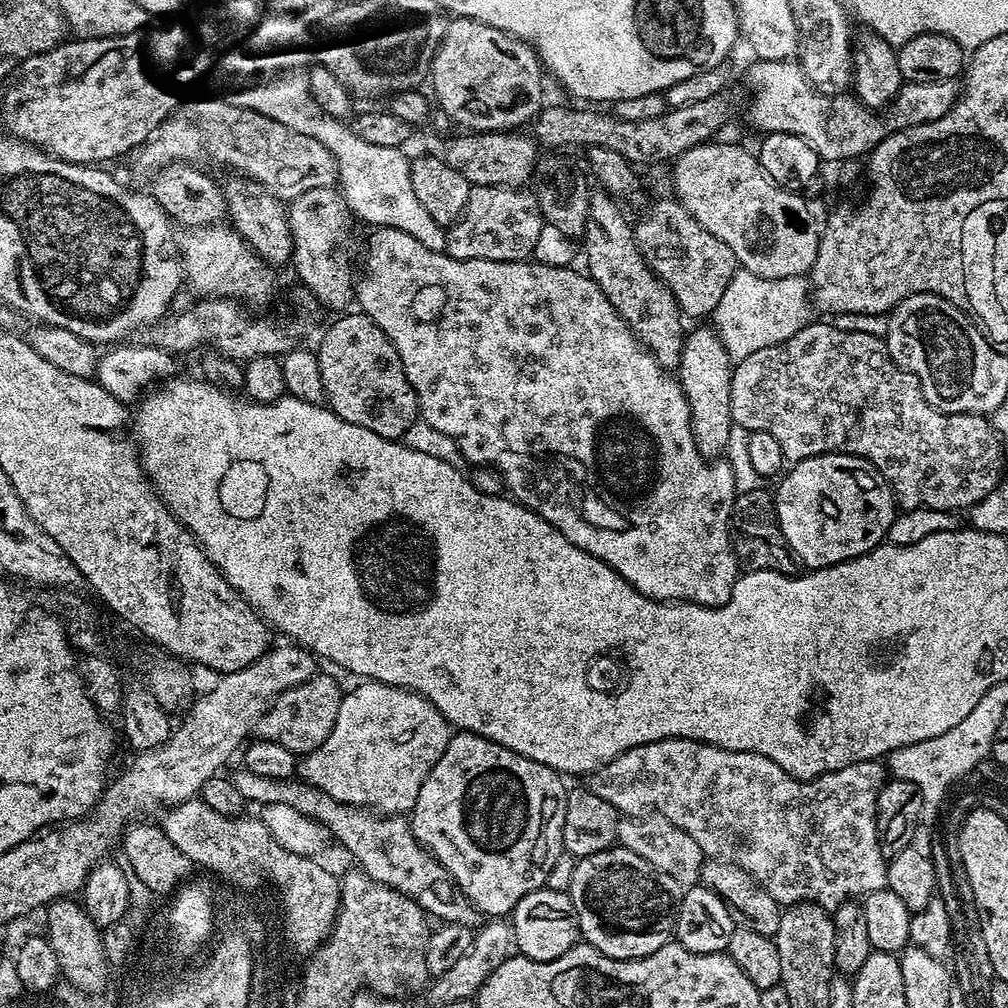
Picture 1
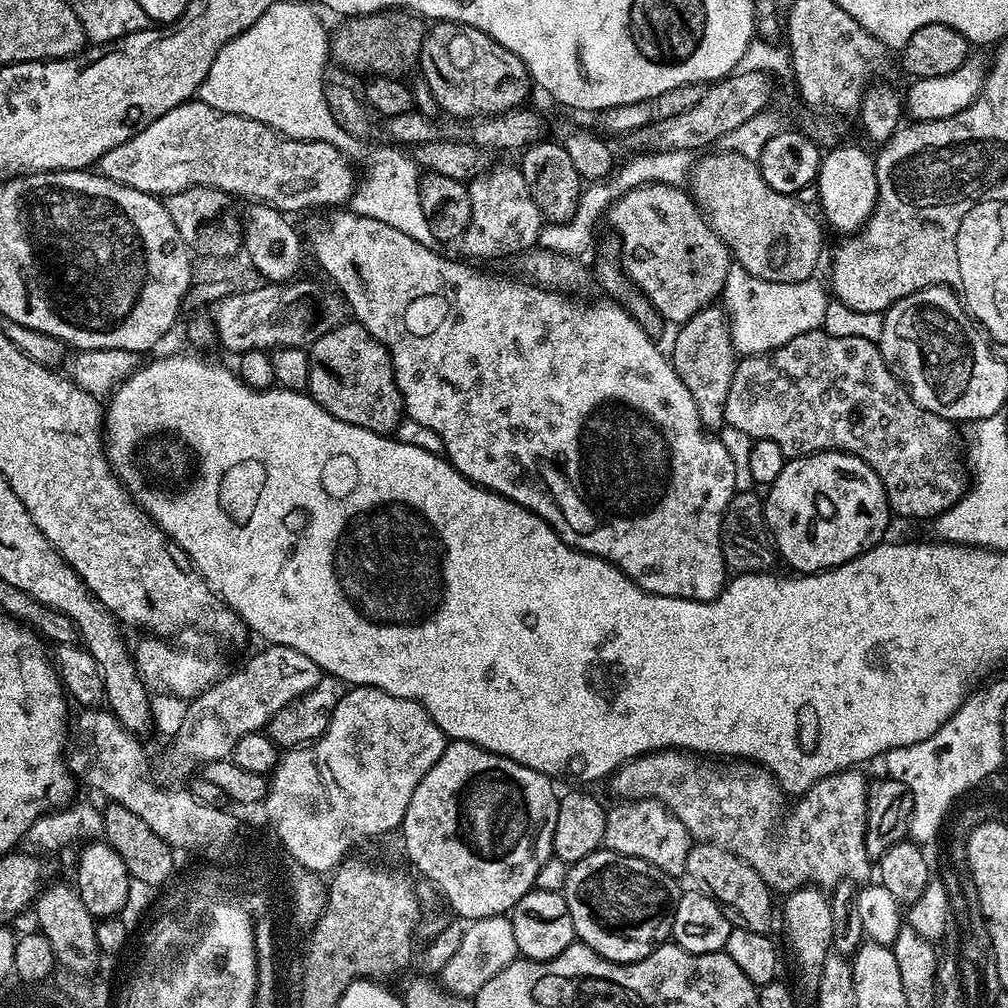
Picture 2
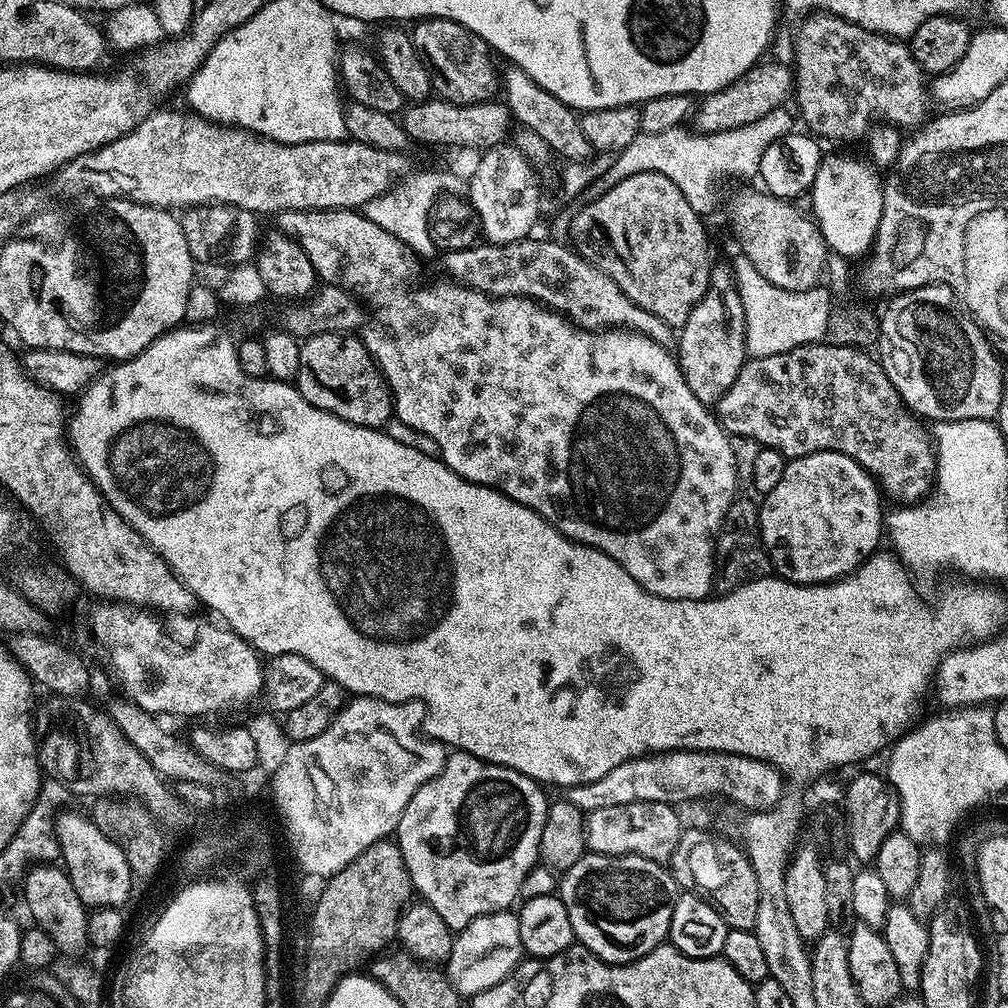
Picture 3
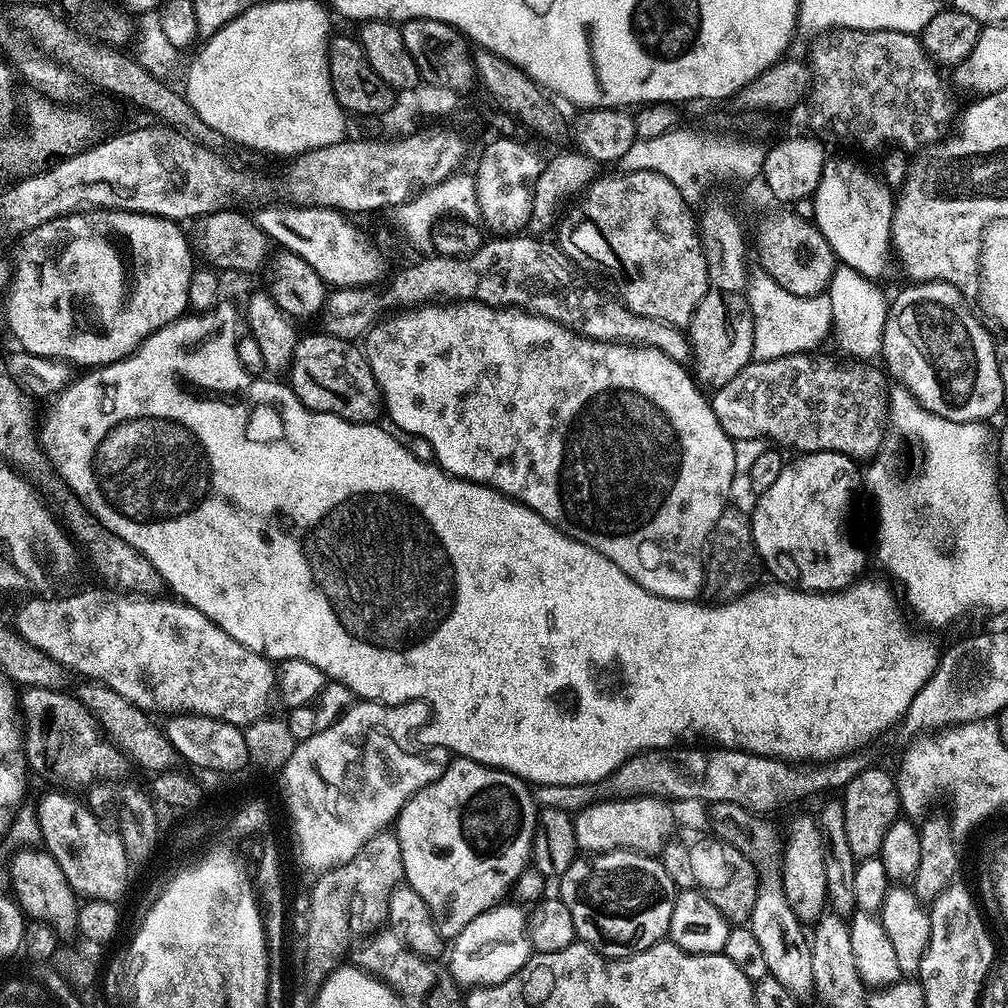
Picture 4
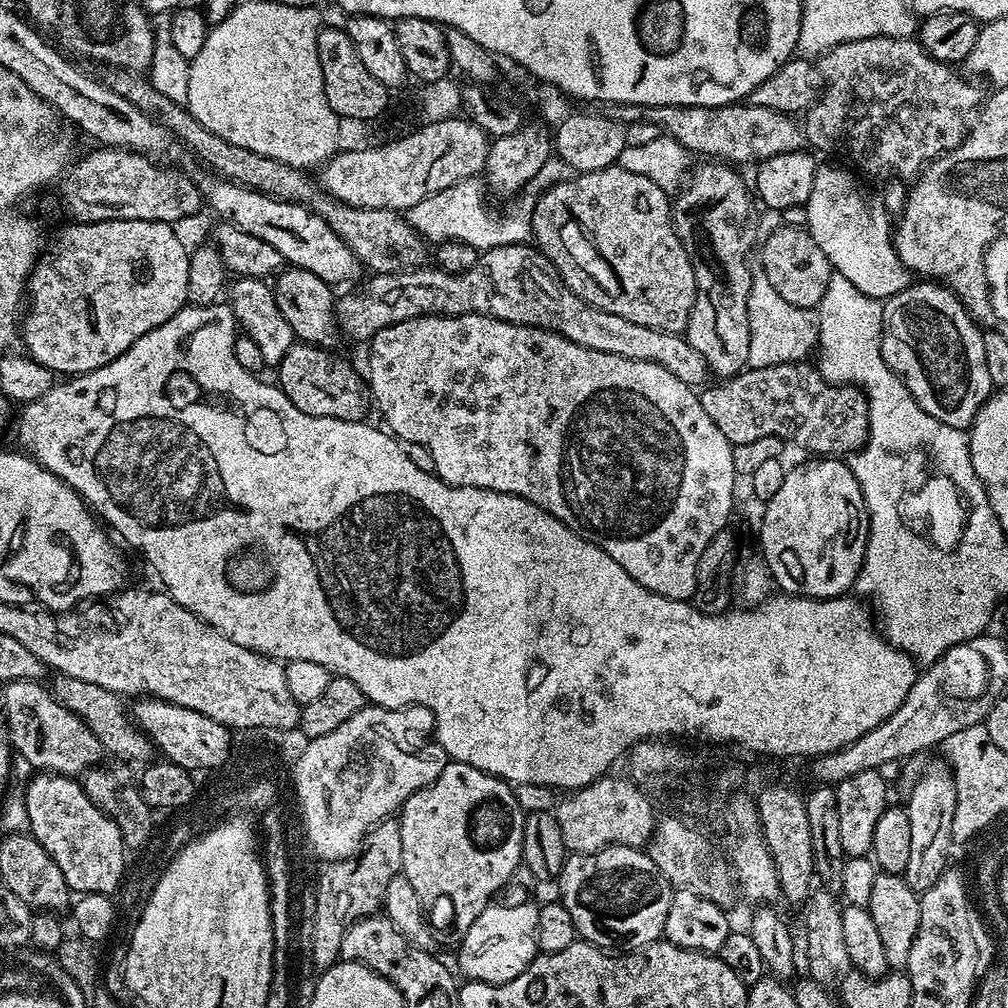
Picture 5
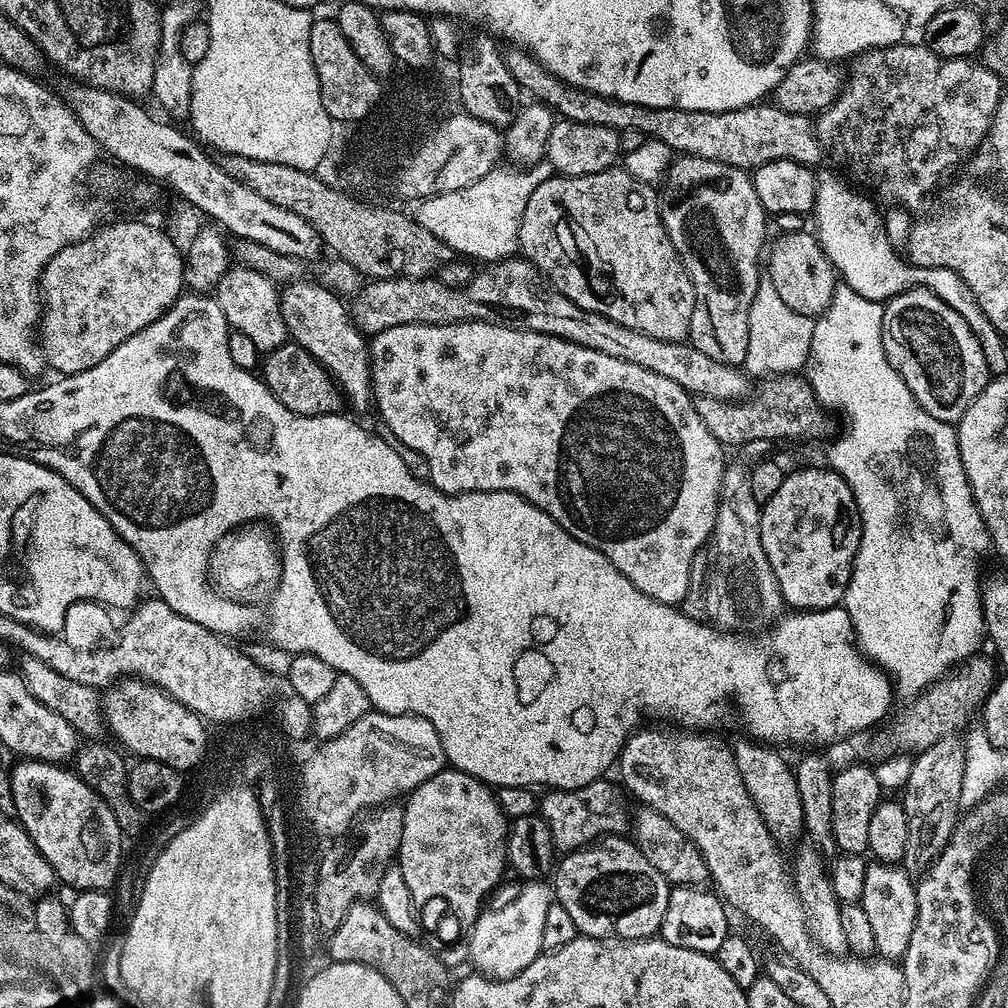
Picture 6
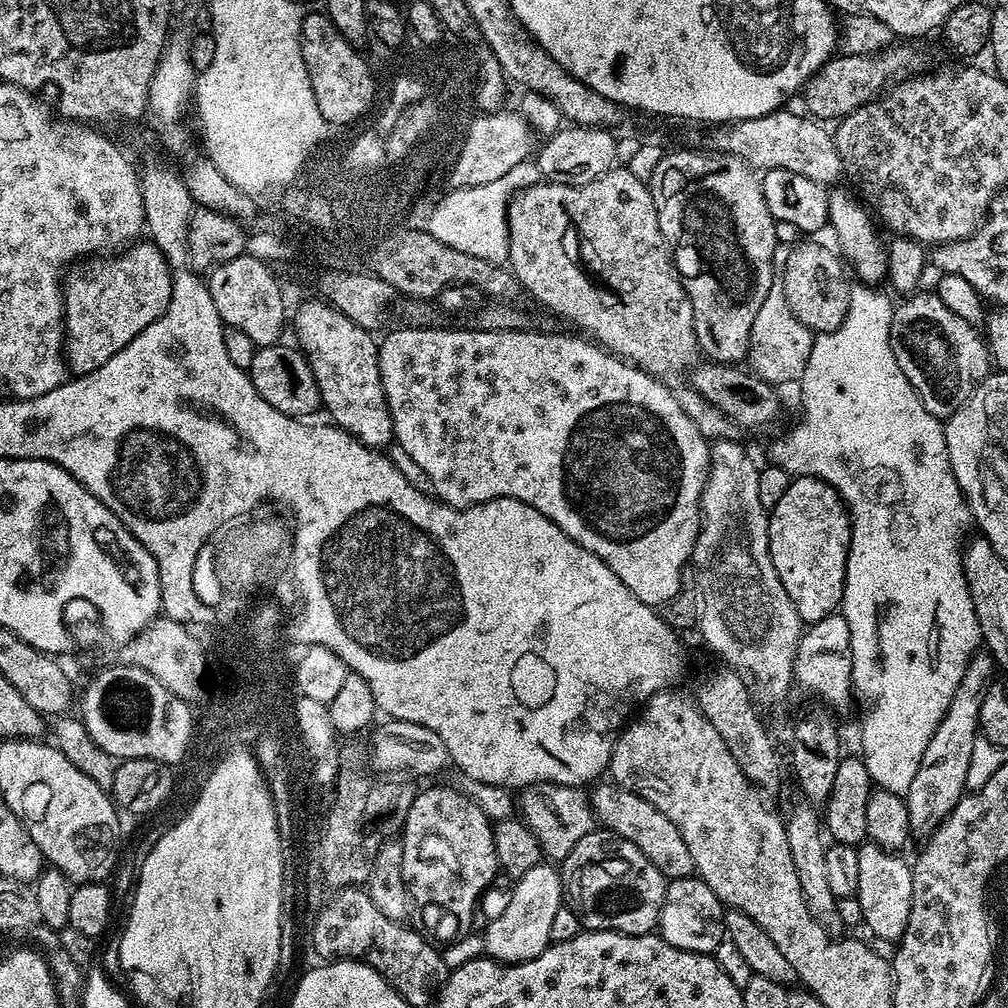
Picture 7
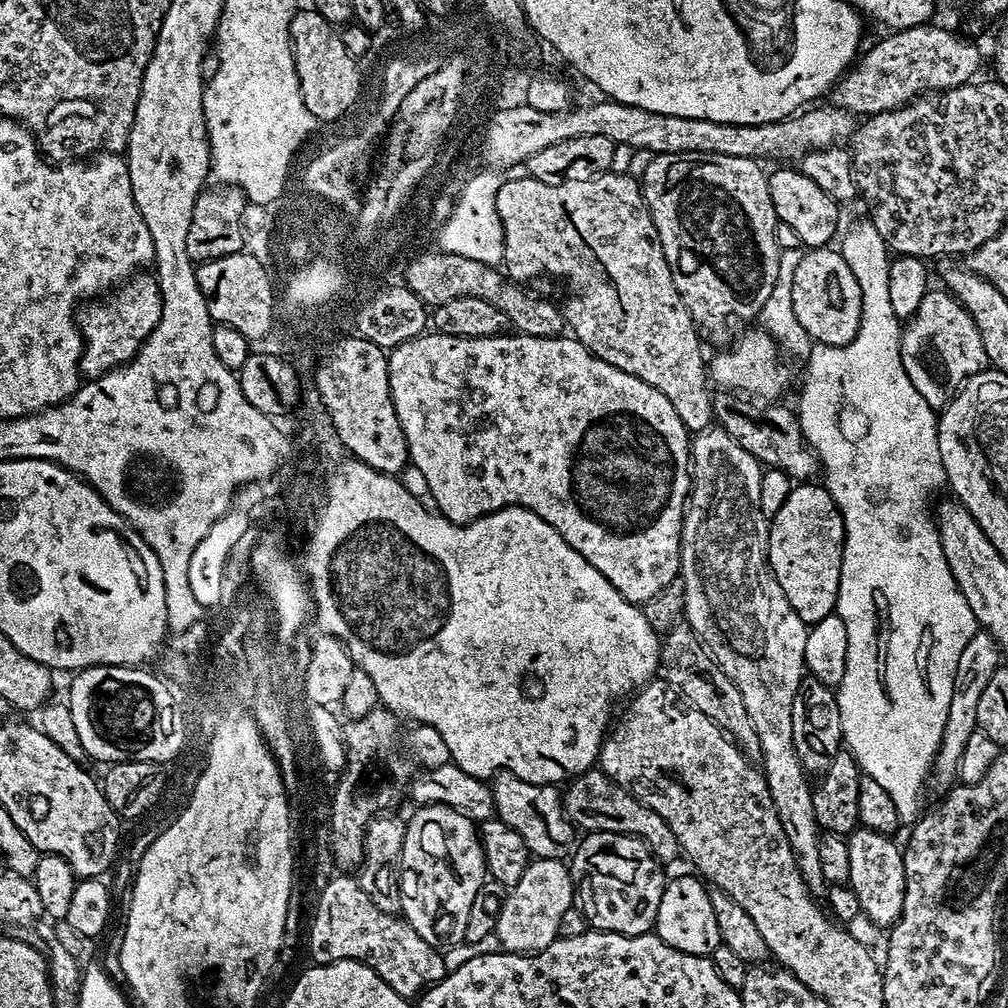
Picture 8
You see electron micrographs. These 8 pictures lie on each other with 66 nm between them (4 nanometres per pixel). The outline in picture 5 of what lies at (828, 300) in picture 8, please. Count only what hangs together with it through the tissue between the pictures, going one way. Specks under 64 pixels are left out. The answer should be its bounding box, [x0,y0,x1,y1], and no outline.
[762,227,834,309]

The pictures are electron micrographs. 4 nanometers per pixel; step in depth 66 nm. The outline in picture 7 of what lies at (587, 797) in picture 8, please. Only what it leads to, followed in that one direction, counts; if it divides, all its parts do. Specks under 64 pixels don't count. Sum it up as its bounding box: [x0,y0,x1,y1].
[590,782,693,880]

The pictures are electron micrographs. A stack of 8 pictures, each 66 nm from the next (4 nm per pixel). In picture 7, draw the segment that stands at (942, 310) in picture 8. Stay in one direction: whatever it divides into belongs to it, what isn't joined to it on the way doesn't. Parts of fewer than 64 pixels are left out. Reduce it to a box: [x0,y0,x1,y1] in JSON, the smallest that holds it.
[890,291,990,418]

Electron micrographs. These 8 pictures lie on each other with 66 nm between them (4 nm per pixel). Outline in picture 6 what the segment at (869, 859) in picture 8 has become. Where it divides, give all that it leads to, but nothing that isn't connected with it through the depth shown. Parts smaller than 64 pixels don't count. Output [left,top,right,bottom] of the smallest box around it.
[858,863,916,962]

